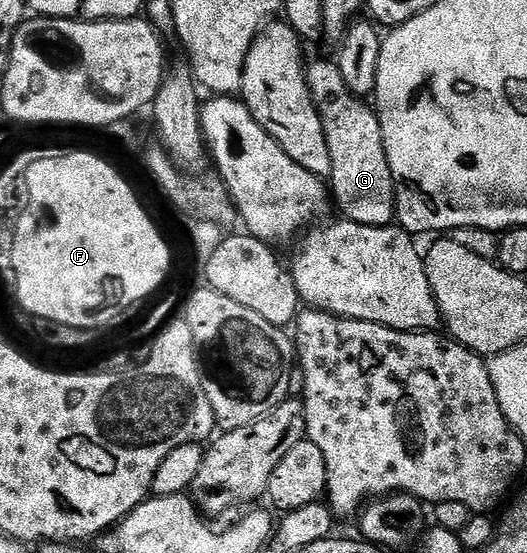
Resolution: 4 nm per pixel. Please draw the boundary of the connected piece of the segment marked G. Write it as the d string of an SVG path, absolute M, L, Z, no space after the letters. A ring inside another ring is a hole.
M334 61L310 63L305 71L317 116L321 116L321 128L325 128L325 144L329 144L329 194L334 205L339 205L346 221L366 226L392 225L396 221L395 185L385 156L379 115L364 99L345 88Z

